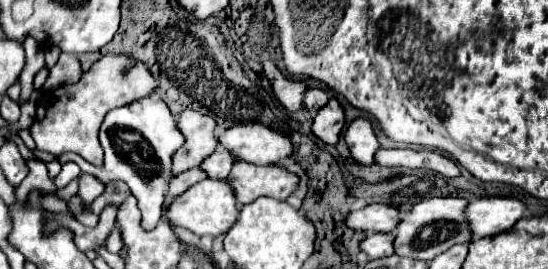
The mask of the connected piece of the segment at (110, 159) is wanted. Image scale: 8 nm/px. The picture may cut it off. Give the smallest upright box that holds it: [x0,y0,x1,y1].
[57,97,183,231]

